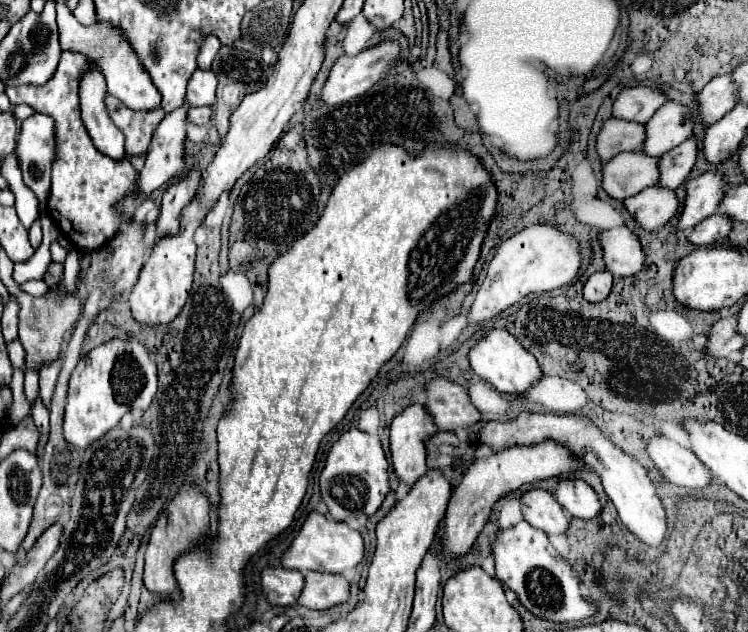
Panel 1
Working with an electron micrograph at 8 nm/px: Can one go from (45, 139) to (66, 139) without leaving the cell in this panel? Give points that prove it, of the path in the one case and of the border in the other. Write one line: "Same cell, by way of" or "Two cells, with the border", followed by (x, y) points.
Two cells, with the border (36, 113), (46, 114), (54, 118), (56, 130), (56, 157), (52, 172), (50, 173), (51, 185), (46, 205), (47, 212)

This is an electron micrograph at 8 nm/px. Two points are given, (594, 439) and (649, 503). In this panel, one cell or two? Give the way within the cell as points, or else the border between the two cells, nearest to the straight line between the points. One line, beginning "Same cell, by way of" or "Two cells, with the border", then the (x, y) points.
Same cell, by way of (622, 471)

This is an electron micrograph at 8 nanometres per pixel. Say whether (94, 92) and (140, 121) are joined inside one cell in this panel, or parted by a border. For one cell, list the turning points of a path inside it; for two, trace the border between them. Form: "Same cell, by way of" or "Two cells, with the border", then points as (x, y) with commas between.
Two cells, with the border (108, 93), (105, 98), (105, 104), (113, 124), (124, 134), (124, 147), (127, 158)

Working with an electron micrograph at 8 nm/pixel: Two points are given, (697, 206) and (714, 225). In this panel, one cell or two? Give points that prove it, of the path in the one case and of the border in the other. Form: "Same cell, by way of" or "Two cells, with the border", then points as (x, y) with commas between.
Two cells, with the border (683, 232), (700, 224), (705, 218), (716, 214), (718, 211)

